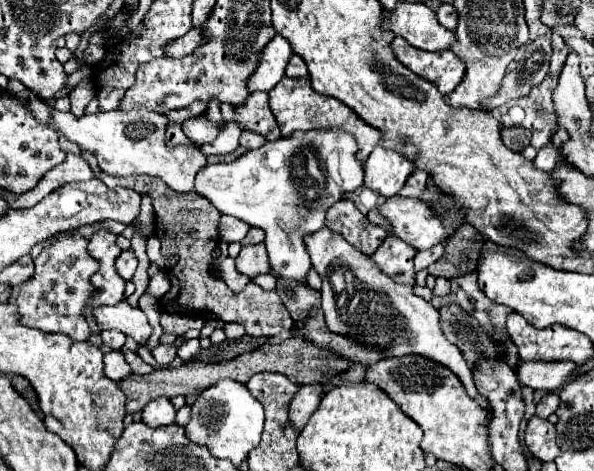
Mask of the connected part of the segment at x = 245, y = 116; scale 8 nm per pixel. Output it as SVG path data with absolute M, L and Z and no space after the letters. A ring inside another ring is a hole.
M266 92L250 94L246 102L234 110L234 122L238 124L238 128L256 132L266 140L280 138L280 128L270 112L270 106L266 104Z

